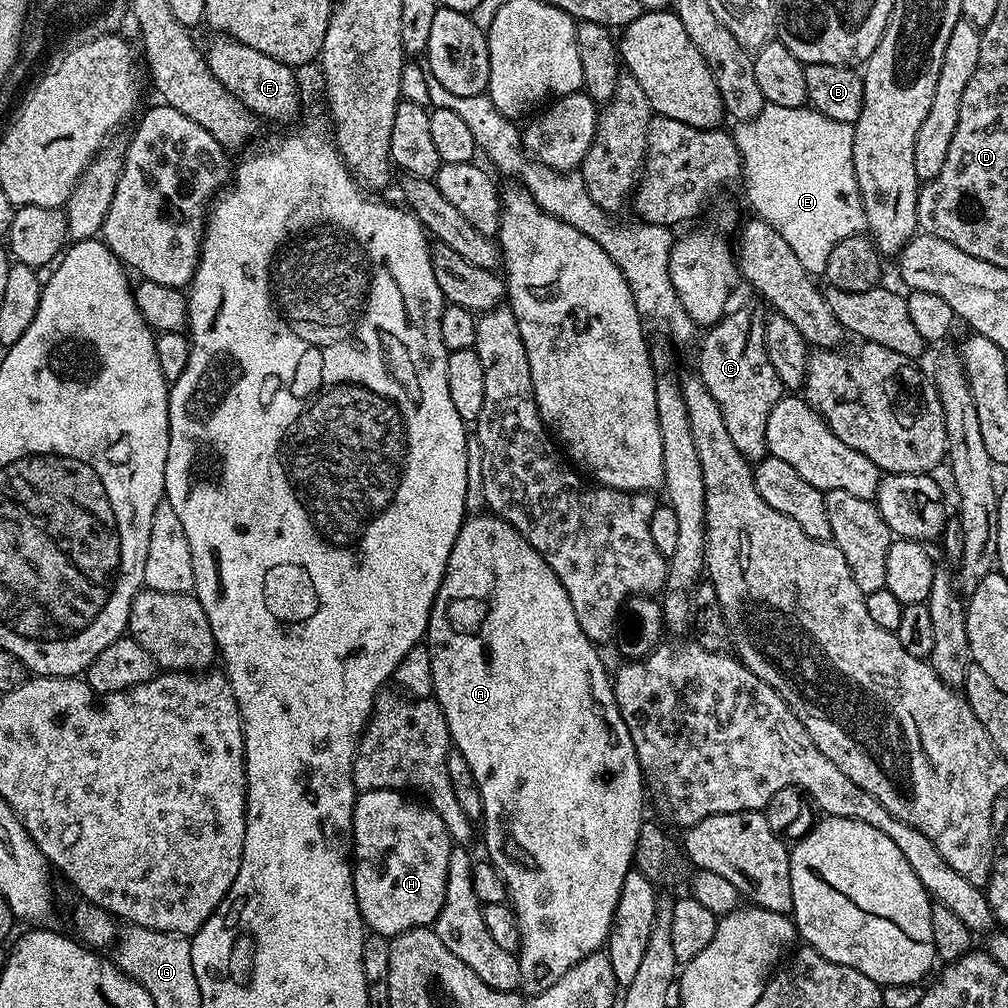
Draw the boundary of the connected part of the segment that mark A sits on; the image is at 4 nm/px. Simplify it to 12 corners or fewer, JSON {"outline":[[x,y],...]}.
{"outline":[[469,515],[426,621],[535,994],[646,822],[566,586]]}

